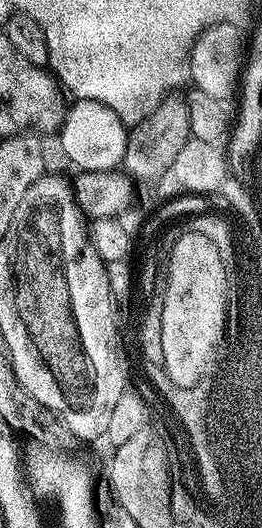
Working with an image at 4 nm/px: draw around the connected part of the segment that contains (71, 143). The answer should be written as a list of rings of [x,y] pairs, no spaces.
[[[76,99],[69,106],[64,116],[64,123],[59,129],[60,151],[73,163],[77,172],[114,171],[123,164],[129,128],[114,109],[102,105],[98,101]]]

